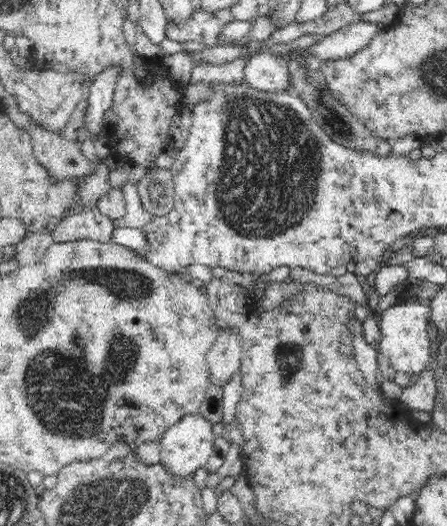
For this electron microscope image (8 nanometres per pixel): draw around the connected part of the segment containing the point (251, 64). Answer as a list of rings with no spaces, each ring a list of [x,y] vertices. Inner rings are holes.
[[[268,51],[244,60],[242,82],[251,88],[270,93],[280,92],[289,82],[289,77],[286,63]]]

